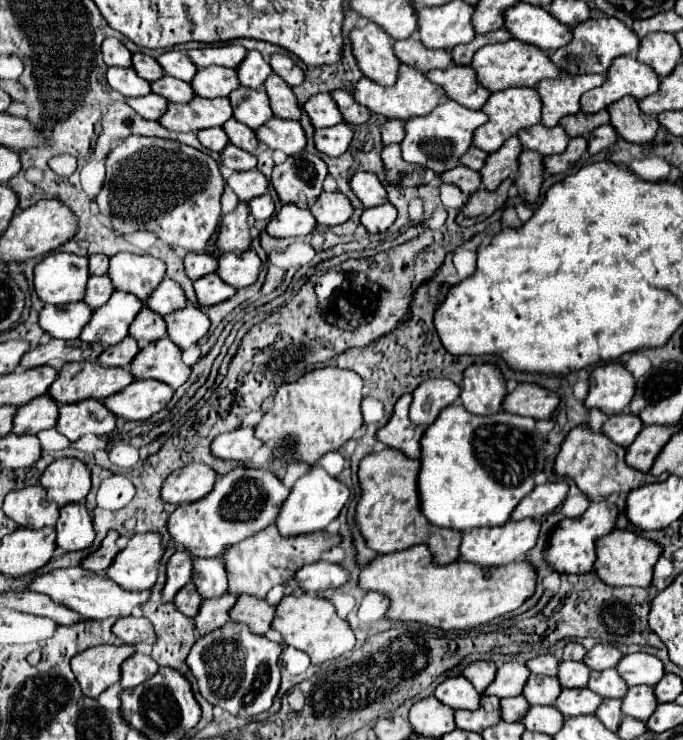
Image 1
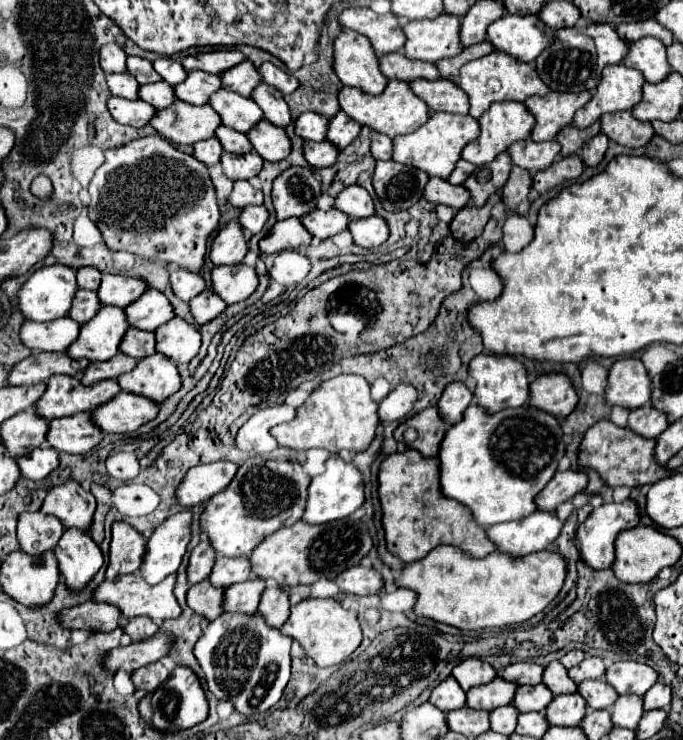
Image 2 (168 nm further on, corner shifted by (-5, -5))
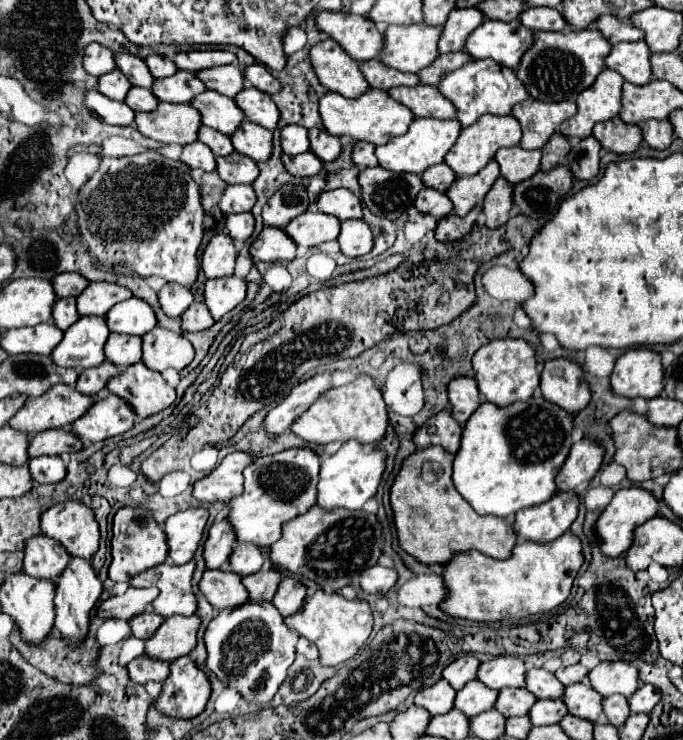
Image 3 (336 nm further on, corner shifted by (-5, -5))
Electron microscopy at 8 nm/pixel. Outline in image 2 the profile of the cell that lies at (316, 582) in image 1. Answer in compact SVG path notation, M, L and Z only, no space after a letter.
M356 566L356 568L350 568L350 570L342 572L336 578L336 584L340 586L342 592L358 594L358 596L368 596L368 594L380 592L380 588L384 586L384 580L382 580L380 572L376 572L374 568Z

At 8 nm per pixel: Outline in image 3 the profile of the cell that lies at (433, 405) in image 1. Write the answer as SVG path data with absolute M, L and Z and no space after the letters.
M454 378L448 384L448 400L452 404L452 418L464 426L472 412L480 406L480 392L474 378Z

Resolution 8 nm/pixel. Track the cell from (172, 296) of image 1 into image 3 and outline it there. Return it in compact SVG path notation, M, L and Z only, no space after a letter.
M136 296L116 304L116 308L108 312L106 320L110 332L136 334L136 336L144 336L158 324L152 306Z

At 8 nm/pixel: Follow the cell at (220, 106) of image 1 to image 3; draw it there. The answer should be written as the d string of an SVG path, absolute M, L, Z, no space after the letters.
M160 102L156 110L146 114L136 114L136 128L158 142L170 144L192 144L198 140L198 130L202 126L202 114L188 104Z

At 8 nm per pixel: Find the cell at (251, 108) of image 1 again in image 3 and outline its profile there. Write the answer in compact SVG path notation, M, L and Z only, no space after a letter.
M206 90L196 96L196 100L192 100L192 106L200 110L204 126L210 126L228 136L234 134L244 120L244 112L234 104L234 98L228 98L214 90Z

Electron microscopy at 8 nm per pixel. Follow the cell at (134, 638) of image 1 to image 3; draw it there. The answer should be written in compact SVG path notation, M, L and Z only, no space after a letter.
M142 612L138 616L134 616L128 624L132 628L132 634L136 638L142 638L142 640L148 640L156 630L158 626L164 622L162 616L156 616L154 612Z

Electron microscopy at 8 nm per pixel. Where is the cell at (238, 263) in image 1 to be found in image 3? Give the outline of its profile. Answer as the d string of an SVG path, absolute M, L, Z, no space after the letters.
M238 276L210 278L204 290L204 302L214 320L220 320L246 298L246 280Z

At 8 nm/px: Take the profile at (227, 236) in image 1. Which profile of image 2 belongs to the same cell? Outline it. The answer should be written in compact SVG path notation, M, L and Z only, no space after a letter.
M228 222L212 240L210 246L210 260L214 266L224 266L224 264L240 264L242 258L248 252L248 240L242 234L240 224Z

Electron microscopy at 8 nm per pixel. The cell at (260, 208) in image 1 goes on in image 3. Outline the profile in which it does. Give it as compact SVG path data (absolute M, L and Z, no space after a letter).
M244 212L244 214L228 214L226 216L226 230L228 230L228 234L238 242L238 240L242 240L242 242L246 242L250 236L252 236L252 232L254 232L254 216L252 216L252 212Z

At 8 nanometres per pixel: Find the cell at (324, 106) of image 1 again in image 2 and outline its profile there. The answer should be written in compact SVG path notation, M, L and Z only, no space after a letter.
M306 112L294 122L294 132L302 140L312 140L312 142L324 142L326 140L326 130L328 130L328 120L320 114Z

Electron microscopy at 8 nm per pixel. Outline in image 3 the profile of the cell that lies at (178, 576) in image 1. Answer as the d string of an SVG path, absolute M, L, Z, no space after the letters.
M222 520L222 522L216 522L210 532L208 532L208 538L204 542L204 562L206 562L206 568L208 570L218 570L222 568L226 562L228 562L228 556L232 552L232 528L228 528L228 522Z

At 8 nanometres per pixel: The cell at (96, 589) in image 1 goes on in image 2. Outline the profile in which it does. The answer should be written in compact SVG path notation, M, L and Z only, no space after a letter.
M134 572L134 574L126 574L126 576L118 576L114 582L110 580L104 580L96 592L94 592L94 600L98 602L108 602L108 604L114 604L120 608L120 612L126 616L126 618L134 618L134 616L148 616L152 618L158 626L164 622L164 620L170 620L170 618L176 618L180 616L182 608L178 606L176 602L176 596L174 596L174 584L176 584L176 574L172 576L166 576L166 580L162 580L160 584L148 584L140 572Z

